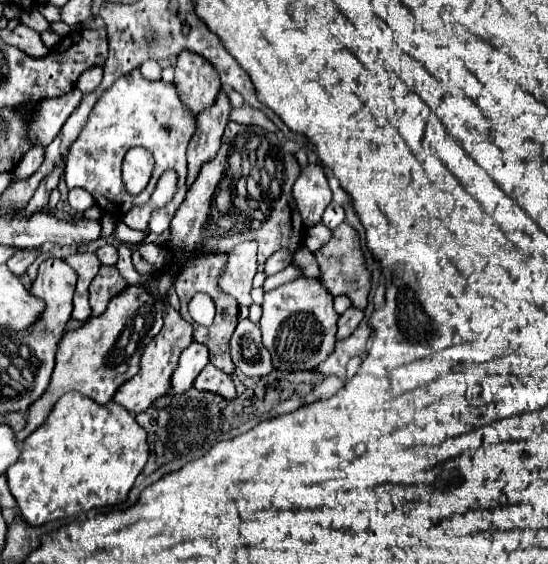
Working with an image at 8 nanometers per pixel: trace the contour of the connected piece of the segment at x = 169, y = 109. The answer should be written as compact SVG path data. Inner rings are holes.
M135 69L133 73L121 77L115 81L115 85L111 85L97 101L97 105L93 107L83 131L79 133L77 141L69 147L69 153L67 153L67 167L65 167L65 183L69 189L75 189L75 187L81 187L85 191L89 191L95 199L95 203L105 211L105 213L115 213L119 217L123 217L131 207L135 205L143 205L151 199L151 193L159 181L159 177L167 171L167 169L173 169L177 173L177 191L171 199L171 203L167 203L165 207L161 209L155 209L153 215L151 215L151 231L161 235L163 231L169 229L171 225L171 219L175 215L175 211L179 209L179 205L183 203L185 199L185 175L187 175L187 161L185 161L185 149L189 145L189 139L193 137L195 133L195 117L183 107L183 103L179 101L177 97L177 89L173 83L163 83L163 81L147 81L139 69ZM131 147L145 147L153 159L155 159L155 171L153 171L153 177L149 181L149 187L139 193L139 195L131 195L125 191L125 185L121 181L121 161L123 161L123 155L131 149Z

